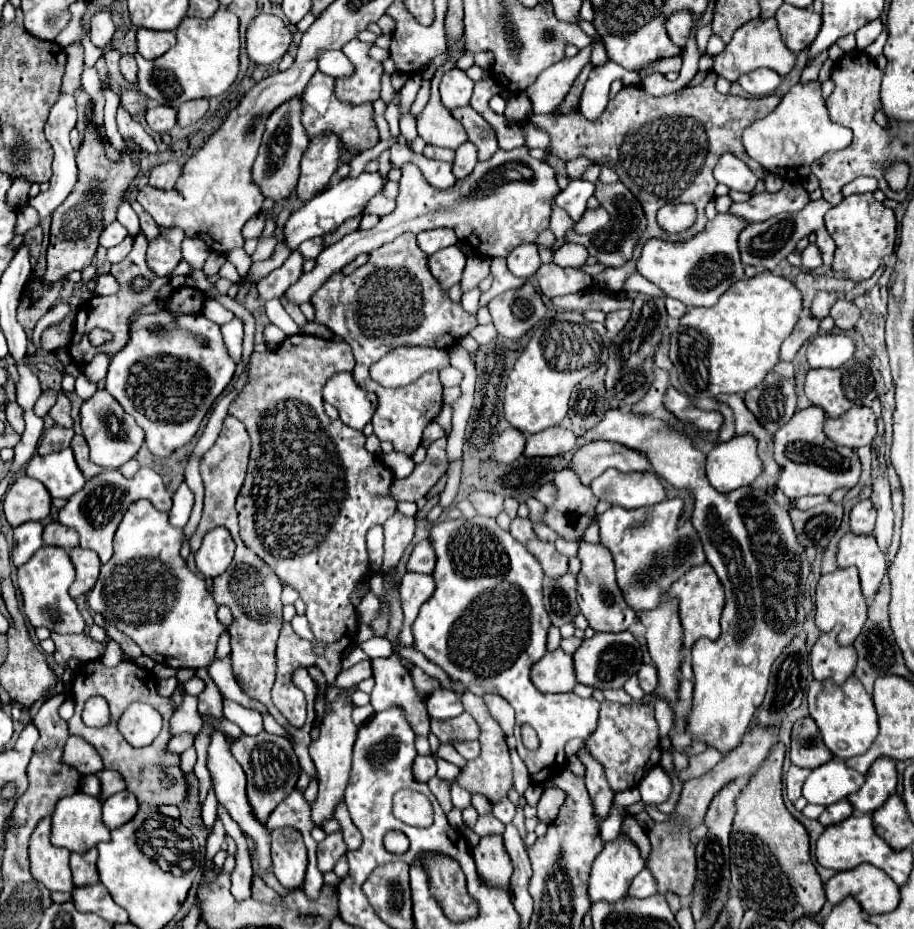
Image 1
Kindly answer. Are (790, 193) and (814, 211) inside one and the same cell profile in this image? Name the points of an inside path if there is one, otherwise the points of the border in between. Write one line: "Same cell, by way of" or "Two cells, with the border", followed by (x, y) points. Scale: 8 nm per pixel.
Two cells, with the border (748, 223), (761, 223), (779, 214), (802, 210), (802, 207), (805, 207), (810, 201)

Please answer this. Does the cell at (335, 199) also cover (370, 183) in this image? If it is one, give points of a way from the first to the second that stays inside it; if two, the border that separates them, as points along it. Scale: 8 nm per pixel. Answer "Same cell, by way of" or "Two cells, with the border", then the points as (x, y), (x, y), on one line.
Same cell, by way of (352, 191)

